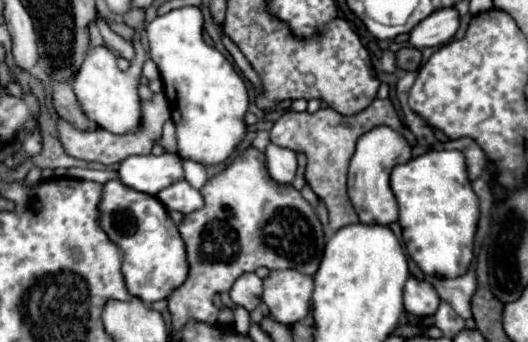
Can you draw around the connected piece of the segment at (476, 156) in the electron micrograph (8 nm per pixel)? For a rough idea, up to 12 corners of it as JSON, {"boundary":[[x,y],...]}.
{"boundary":[[473,139],[437,143],[427,149],[413,147],[413,157],[429,149],[463,151],[471,181],[483,173],[489,163]]}

